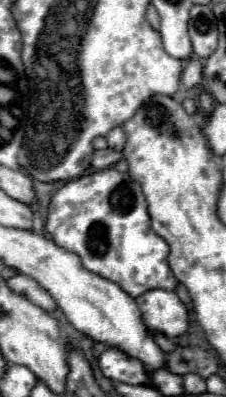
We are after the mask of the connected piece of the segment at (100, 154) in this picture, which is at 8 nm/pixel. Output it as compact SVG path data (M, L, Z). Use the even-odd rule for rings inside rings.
M115 149L95 151L95 155L93 155L93 167L95 167L95 169L105 169L105 167L115 165L115 163L121 161L121 159L123 159L123 153L121 153L121 151L115 151Z

